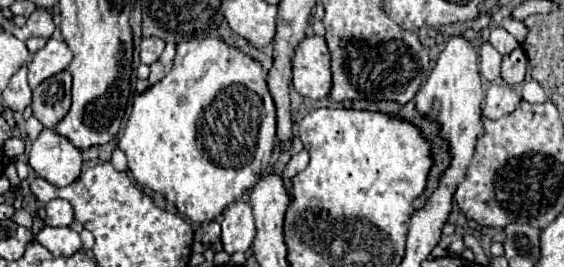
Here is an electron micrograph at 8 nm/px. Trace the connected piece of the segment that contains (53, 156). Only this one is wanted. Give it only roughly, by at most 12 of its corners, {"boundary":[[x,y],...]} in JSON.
{"boundary":[[48,128],[34,140],[28,162],[54,186],[72,184],[80,150]]}

